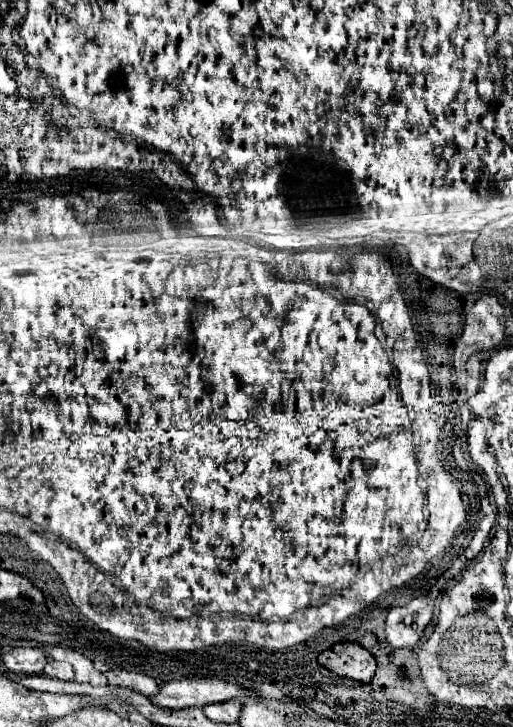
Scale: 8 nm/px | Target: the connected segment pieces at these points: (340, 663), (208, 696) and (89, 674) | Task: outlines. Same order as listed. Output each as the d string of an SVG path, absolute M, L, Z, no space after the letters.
M352 641L336 643L330 651L332 651L330 661L324 665L326 669L362 683L368 683L374 677L376 659L360 643L352 643Z
M184 679L184 681L166 683L160 689L160 693L150 699L158 707L184 709L184 707L204 707L228 699L248 699L248 697L256 697L256 693L252 689L222 679Z
M42 647L42 651L46 655L50 655L52 659L70 663L74 667L74 673L76 673L74 679L78 683L98 683L98 685L108 683L106 675L100 673L98 669L94 669L92 661L86 655L82 655L80 651L76 651L76 649L70 649L70 647Z

